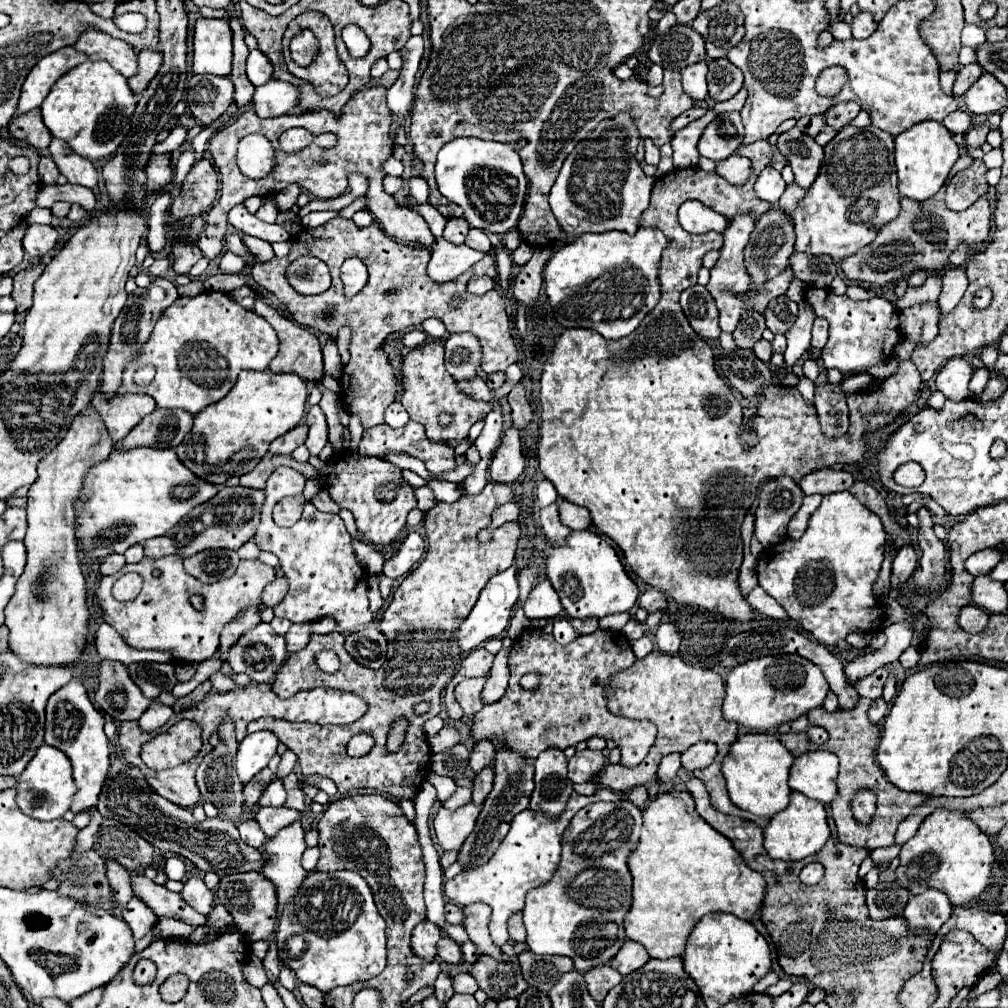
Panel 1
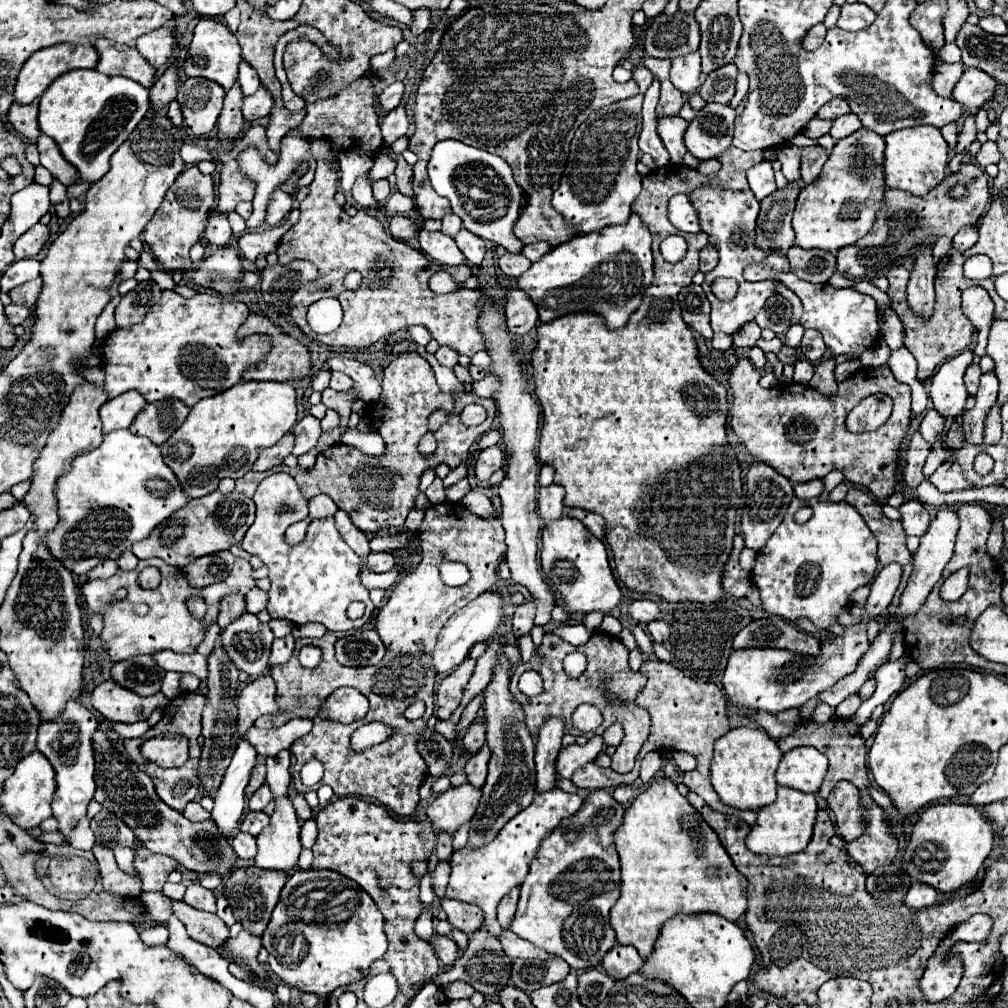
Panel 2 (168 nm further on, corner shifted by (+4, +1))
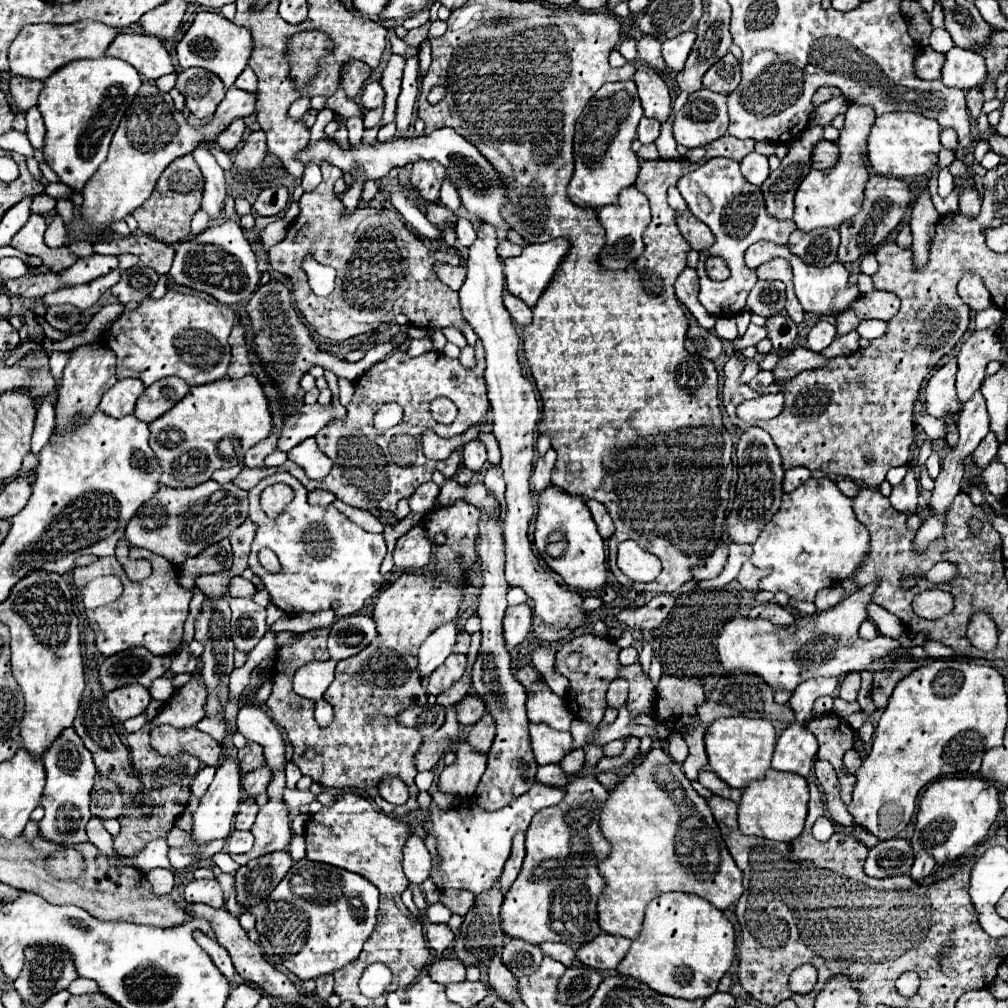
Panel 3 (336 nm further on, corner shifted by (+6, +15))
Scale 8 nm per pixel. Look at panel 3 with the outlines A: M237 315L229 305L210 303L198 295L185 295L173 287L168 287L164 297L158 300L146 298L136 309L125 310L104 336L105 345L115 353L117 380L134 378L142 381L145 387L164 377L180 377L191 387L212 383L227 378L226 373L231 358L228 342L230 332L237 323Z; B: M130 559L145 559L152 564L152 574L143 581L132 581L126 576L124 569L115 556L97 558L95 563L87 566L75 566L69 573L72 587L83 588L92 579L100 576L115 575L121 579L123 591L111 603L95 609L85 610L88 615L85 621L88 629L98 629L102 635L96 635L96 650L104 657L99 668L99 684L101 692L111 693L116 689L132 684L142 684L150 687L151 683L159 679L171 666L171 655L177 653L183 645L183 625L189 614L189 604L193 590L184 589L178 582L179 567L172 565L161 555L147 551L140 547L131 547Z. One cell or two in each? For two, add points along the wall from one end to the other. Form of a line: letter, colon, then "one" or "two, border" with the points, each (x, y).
A: one
B: two, border (170, 656), (156, 655), (144, 646), (133, 646), (104, 658)

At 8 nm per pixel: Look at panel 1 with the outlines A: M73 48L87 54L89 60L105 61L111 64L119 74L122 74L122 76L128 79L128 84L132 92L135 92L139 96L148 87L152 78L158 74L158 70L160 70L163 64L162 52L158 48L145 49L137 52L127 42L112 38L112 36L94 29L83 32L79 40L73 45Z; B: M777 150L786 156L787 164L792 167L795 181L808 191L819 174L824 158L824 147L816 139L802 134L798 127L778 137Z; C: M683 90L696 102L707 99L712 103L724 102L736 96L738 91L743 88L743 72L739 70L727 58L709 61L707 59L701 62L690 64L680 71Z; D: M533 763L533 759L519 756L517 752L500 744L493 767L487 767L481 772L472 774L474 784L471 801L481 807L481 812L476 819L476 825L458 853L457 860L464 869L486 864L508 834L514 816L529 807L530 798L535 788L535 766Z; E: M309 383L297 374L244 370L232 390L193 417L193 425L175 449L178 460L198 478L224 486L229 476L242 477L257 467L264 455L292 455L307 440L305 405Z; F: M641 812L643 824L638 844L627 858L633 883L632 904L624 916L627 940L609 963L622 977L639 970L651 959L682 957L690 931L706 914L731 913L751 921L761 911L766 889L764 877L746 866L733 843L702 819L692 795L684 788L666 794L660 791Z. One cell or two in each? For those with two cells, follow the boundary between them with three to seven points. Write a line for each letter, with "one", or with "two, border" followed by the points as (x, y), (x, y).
A: two, border (138, 52), (136, 54), (138, 69), (134, 75), (127, 78)
B: one
C: two, border (709, 61), (706, 72), (708, 99)
D: two, border (493, 767), (492, 786), (481, 806)
E: two, border (303, 422), (301, 421), (279, 435), (267, 447), (268, 452)
F: two, border (627, 939), (637, 941), (645, 949), (650, 959)

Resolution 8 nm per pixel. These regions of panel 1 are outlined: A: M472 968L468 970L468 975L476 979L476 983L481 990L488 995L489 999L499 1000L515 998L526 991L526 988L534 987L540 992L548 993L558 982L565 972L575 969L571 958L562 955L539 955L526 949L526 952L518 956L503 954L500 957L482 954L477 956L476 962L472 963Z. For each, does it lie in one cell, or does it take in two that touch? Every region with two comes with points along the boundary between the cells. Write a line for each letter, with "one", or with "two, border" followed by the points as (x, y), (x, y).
A: two, border (517, 956), (521, 975), (529, 986)

